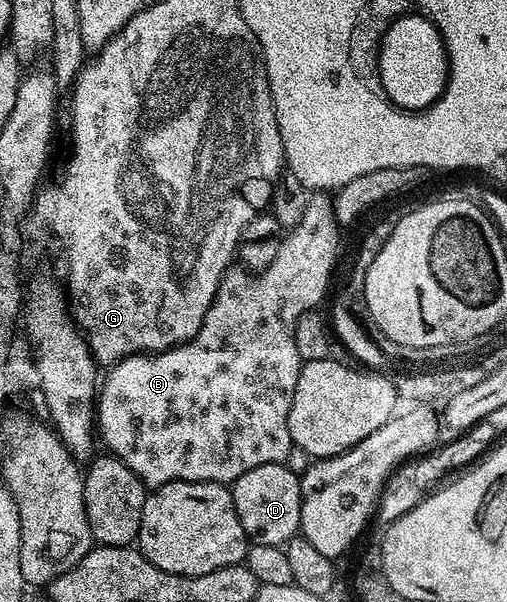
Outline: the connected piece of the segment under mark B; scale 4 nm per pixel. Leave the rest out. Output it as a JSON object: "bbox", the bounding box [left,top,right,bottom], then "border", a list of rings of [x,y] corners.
{"bbox":[98,195,341,487],"border":[[[312,195],[308,198],[302,219],[294,226],[291,226],[283,234],[278,255],[266,268],[259,270],[258,275],[243,267],[229,268],[223,279],[220,281],[218,291],[214,295],[214,303],[206,311],[206,319],[202,319],[202,327],[198,335],[194,335],[183,345],[176,345],[165,353],[136,353],[116,362],[103,374],[102,384],[98,389],[98,437],[104,440],[104,445],[111,456],[116,457],[138,479],[145,487],[165,485],[171,481],[209,481],[219,485],[231,486],[246,471],[254,471],[254,467],[262,467],[266,463],[283,465],[287,462],[293,443],[290,439],[290,427],[288,416],[290,415],[290,403],[294,399],[294,387],[298,387],[298,375],[300,374],[301,360],[298,355],[298,346],[294,343],[294,327],[298,327],[298,319],[309,313],[311,309],[317,308],[320,300],[328,293],[328,280],[332,277],[332,268],[336,265],[336,256],[340,253],[341,226],[336,223],[336,216],[332,210],[333,198],[328,195]]]}

